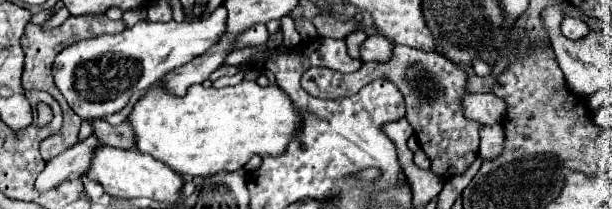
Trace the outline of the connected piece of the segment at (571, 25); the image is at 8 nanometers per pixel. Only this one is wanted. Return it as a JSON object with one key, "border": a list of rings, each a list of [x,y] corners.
{"border":[[[563,18],[561,32],[563,32],[563,36],[581,38],[581,36],[589,34],[589,26],[583,20],[579,20],[579,18]]]}

